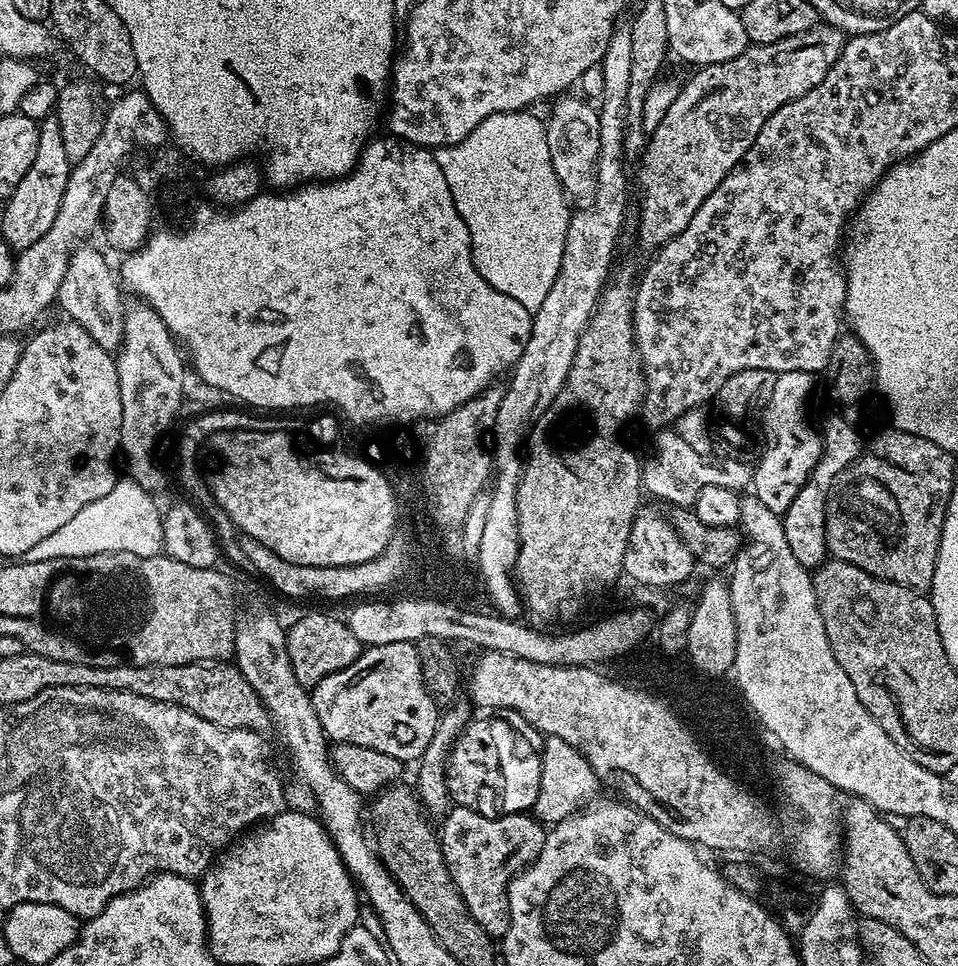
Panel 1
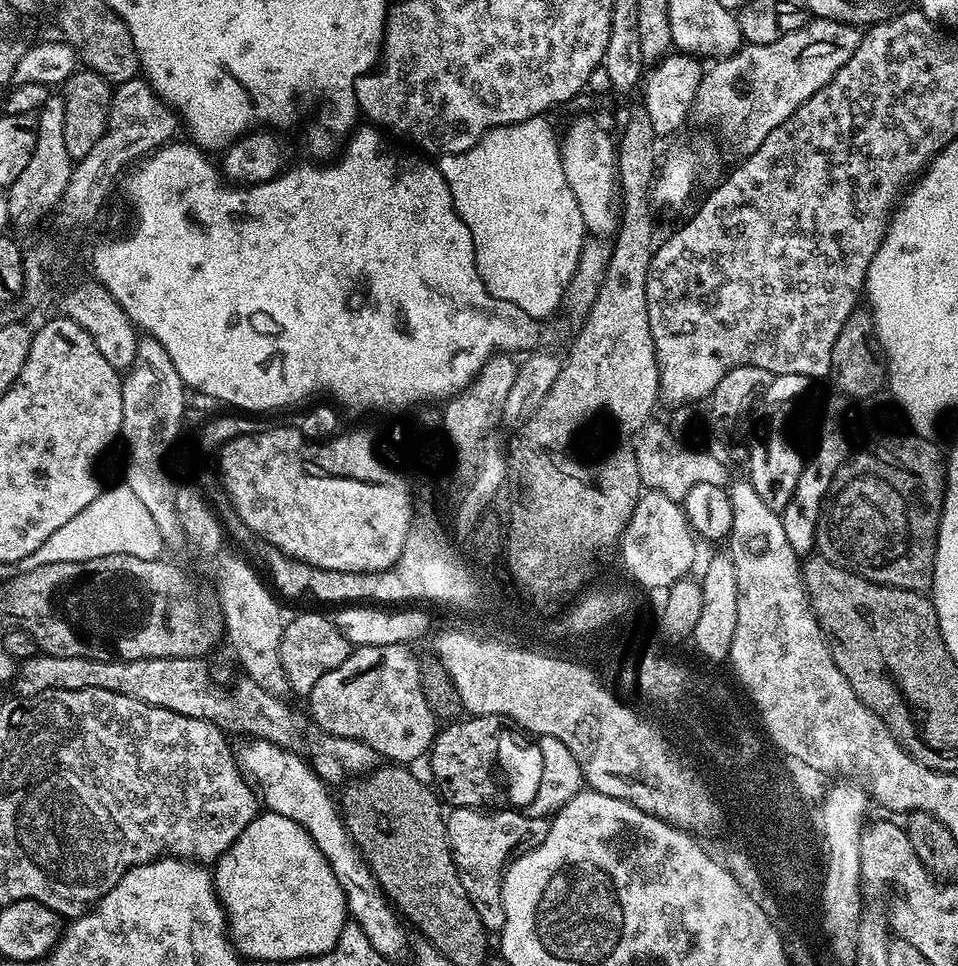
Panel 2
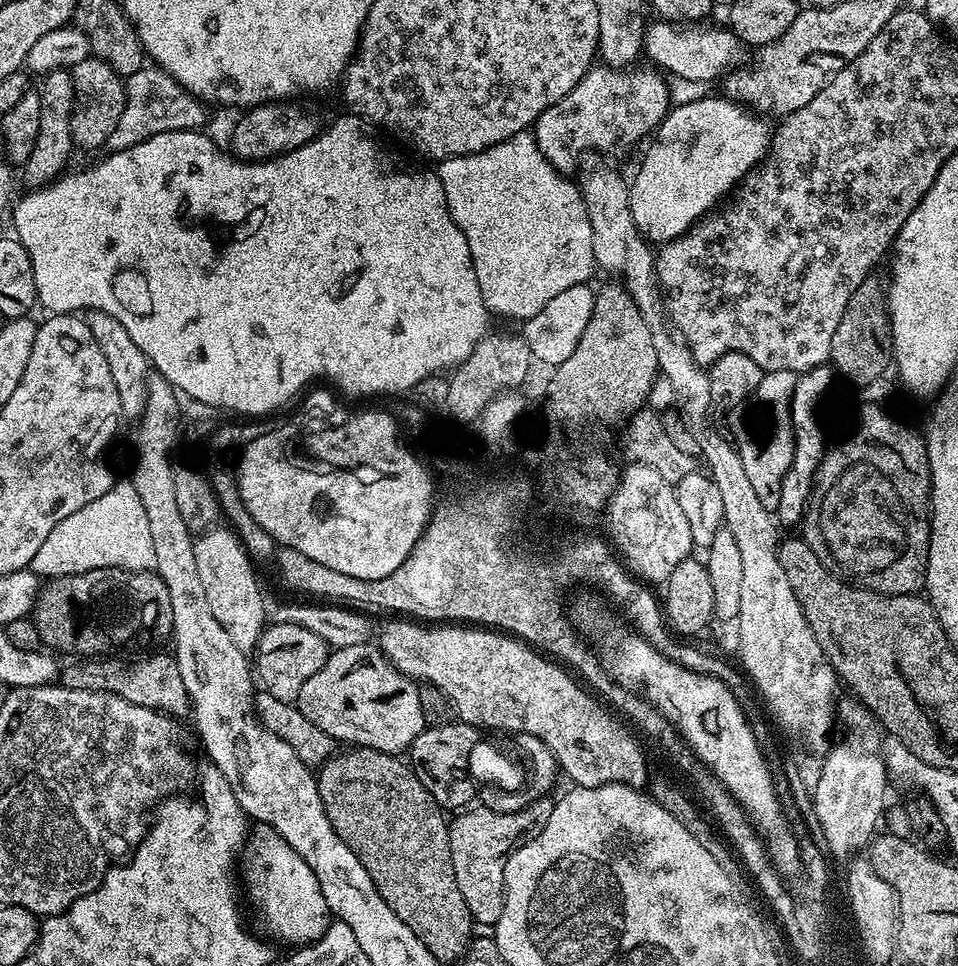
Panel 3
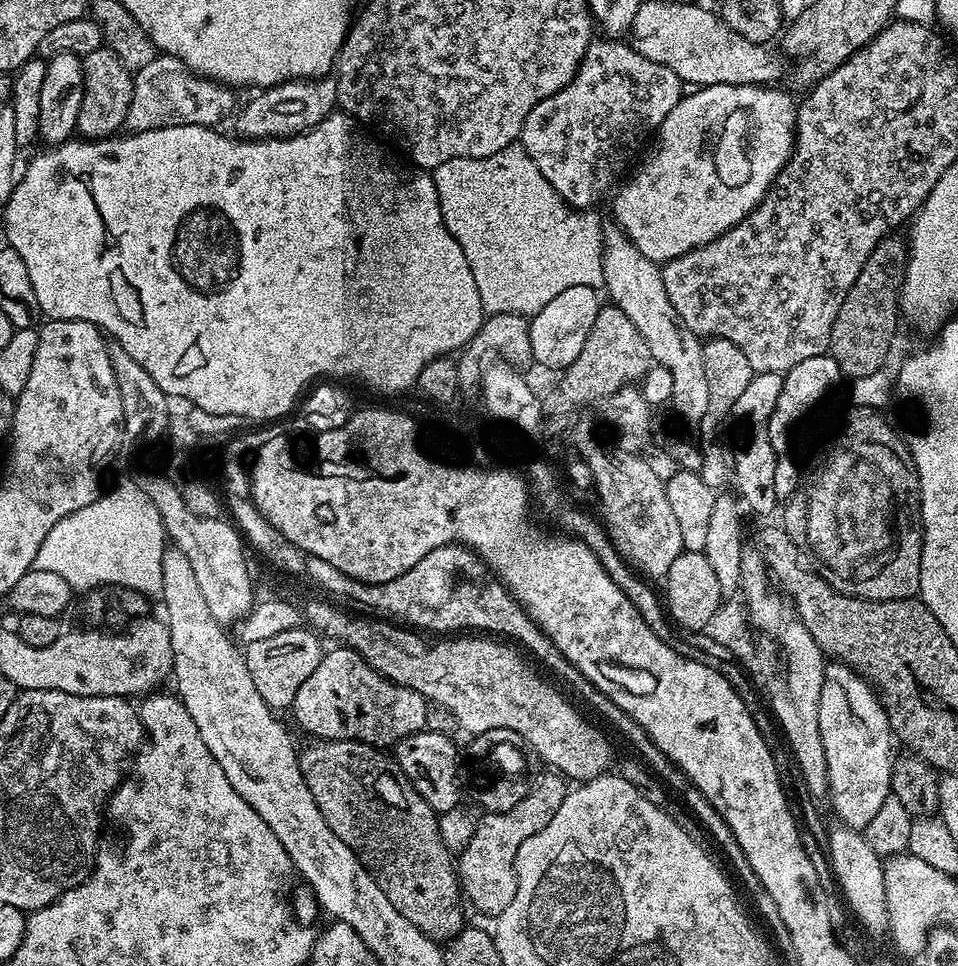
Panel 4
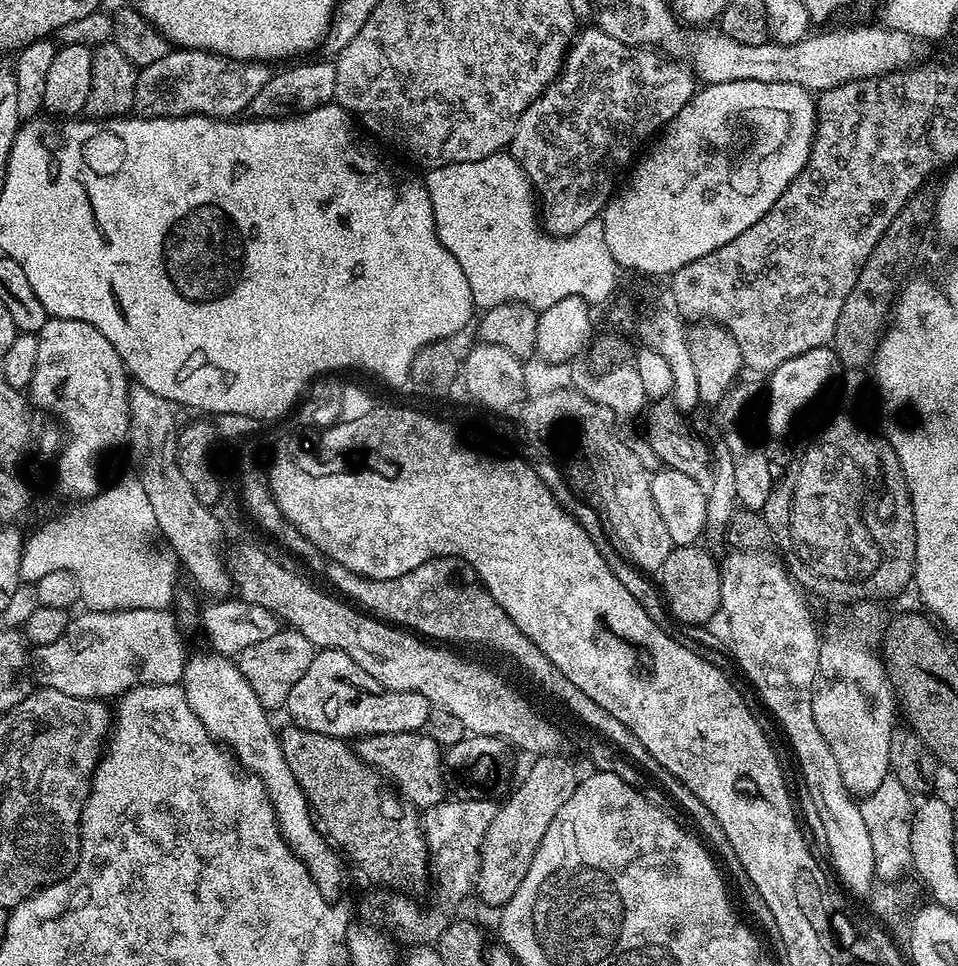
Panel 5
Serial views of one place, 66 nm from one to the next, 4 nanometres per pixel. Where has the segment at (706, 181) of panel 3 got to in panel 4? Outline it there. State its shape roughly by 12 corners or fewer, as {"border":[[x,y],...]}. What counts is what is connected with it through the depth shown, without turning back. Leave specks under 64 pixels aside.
{"border":[[776,86],[681,96],[612,212],[663,266],[764,201],[796,143]]}

